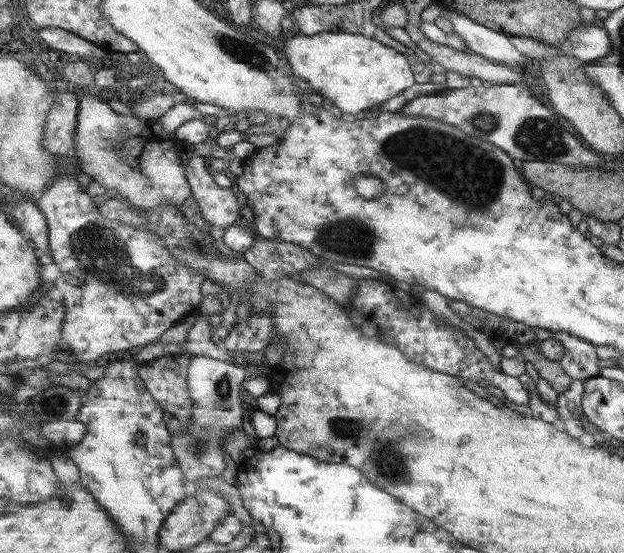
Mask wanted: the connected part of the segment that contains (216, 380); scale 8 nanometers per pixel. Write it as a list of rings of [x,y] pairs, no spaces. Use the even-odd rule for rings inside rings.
[[[209,356],[191,357],[188,367],[187,381],[189,383],[191,398],[194,400],[194,410],[192,410],[192,420],[185,422],[186,430],[180,434],[172,435],[172,447],[178,456],[178,461],[184,470],[190,485],[199,479],[205,477],[216,477],[225,472],[227,462],[223,460],[224,446],[222,442],[235,429],[241,427],[243,422],[250,421],[247,416],[247,401],[243,401],[243,382],[247,379],[247,371],[245,368],[234,365],[233,363],[216,360]]]

